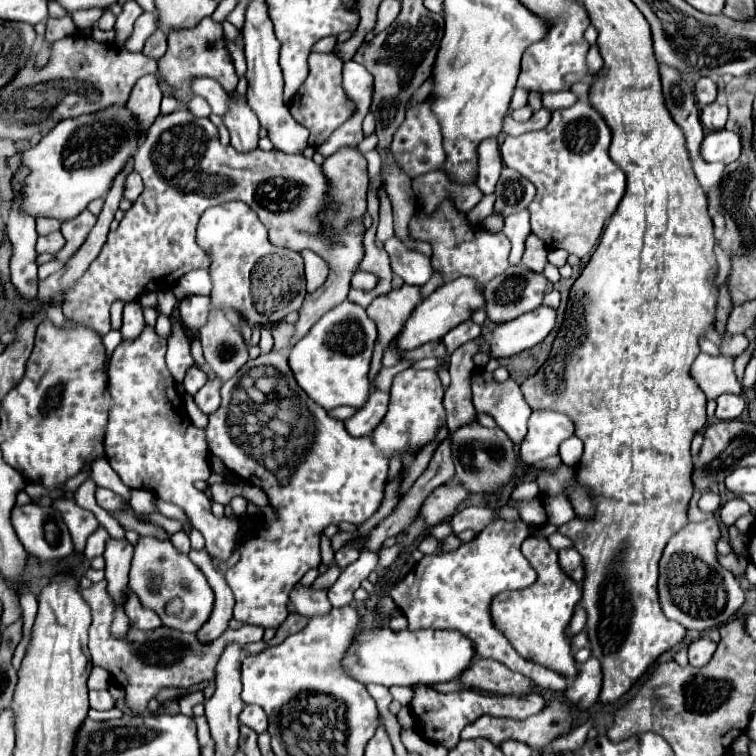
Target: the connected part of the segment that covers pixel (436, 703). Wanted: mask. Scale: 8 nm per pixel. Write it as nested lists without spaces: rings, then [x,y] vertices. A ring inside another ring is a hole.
[[[413,685],[413,699],[411,699],[411,713],[415,719],[413,729],[423,735],[425,741],[445,743],[445,745],[457,745],[459,733],[465,725],[473,723],[481,715],[491,717],[513,717],[513,719],[527,719],[535,713],[539,713],[545,707],[545,699],[537,693],[527,695],[513,695],[513,697],[499,697],[499,695],[487,695],[475,689],[463,689],[455,693],[439,693],[429,685]]]

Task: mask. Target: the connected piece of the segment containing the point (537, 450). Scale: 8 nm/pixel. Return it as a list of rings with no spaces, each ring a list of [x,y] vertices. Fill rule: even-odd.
[[[533,411],[529,419],[529,433],[521,443],[521,461],[531,465],[545,457],[557,455],[561,441],[575,433],[575,423],[565,413],[559,411]]]

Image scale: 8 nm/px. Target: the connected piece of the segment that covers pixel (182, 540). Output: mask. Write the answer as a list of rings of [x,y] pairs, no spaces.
[[[183,529],[171,537],[171,543],[173,543],[181,553],[187,553],[187,551],[191,549],[191,545],[189,545],[189,535],[187,535]]]

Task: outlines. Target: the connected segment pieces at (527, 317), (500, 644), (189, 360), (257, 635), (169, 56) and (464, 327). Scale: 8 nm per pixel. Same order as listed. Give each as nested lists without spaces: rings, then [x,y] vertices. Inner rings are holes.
[[[541,305],[513,321],[497,325],[491,335],[491,355],[497,359],[509,357],[541,343],[555,327],[555,321],[557,311],[553,307]]]
[[[493,521],[489,527],[485,527],[473,541],[461,545],[457,551],[451,553],[443,553],[443,555],[425,555],[395,587],[391,587],[389,595],[395,601],[397,609],[403,611],[403,615],[409,621],[409,629],[411,631],[419,631],[419,629],[457,629],[463,635],[471,637],[475,651],[479,657],[491,657],[501,661],[503,665],[507,665],[511,671],[517,671],[521,675],[527,675],[533,683],[541,685],[543,689],[549,691],[563,691],[567,687],[567,679],[563,675],[557,675],[555,671],[549,671],[547,667],[541,667],[525,657],[521,657],[513,645],[509,643],[509,639],[493,625],[491,613],[489,613],[489,605],[491,599],[507,590],[519,590],[529,587],[531,583],[535,583],[537,573],[535,569],[529,565],[529,561],[523,557],[521,553],[521,543],[529,537],[529,527],[525,521]]]
[[[173,321],[173,335],[167,339],[169,349],[167,349],[167,367],[177,383],[183,381],[185,371],[195,365],[191,351],[189,351],[189,339],[185,335],[185,329]]]
[[[105,579],[99,583],[93,583],[89,589],[79,587],[81,597],[91,607],[93,623],[91,623],[91,639],[89,639],[89,653],[91,663],[95,667],[103,667],[111,673],[111,679],[115,685],[125,689],[125,699],[129,707],[137,713],[147,709],[147,703],[159,695],[163,687],[193,687],[201,681],[213,681],[215,679],[215,665],[221,657],[221,651],[229,643],[247,645],[263,639],[264,629],[253,625],[243,625],[241,629],[227,629],[219,639],[213,643],[201,643],[197,635],[189,635],[177,629],[169,629],[165,625],[157,627],[157,631],[141,631],[133,625],[129,625],[129,635],[125,639],[113,639],[111,623],[113,623],[113,611],[115,603],[109,599],[107,583]]]
[[[205,17],[191,29],[177,29],[177,31],[169,33],[169,47],[167,47],[165,55],[159,59],[159,75],[167,85],[171,85],[175,89],[175,97],[181,105],[189,103],[189,99],[193,97],[191,83],[197,77],[217,79],[221,83],[221,87],[225,87],[227,93],[235,91],[239,77],[235,73],[233,59],[223,45],[223,39],[225,37],[223,37],[221,23],[213,21],[211,17]]]
[[[467,321],[467,323],[461,323],[457,327],[453,327],[445,337],[443,337],[443,343],[447,347],[449,353],[453,353],[459,345],[471,341],[471,339],[477,339],[481,335],[481,327],[475,325],[473,321]]]

